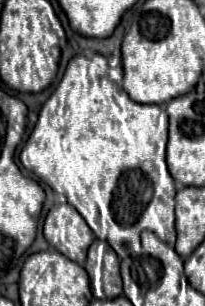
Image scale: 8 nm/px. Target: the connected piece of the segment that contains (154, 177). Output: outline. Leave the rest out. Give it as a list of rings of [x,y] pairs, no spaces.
[[[76,55],[70,59],[66,73],[42,105],[38,123],[28,137],[20,161],[22,165],[48,183],[56,193],[64,193],[68,203],[84,217],[100,241],[108,241],[120,259],[128,257],[138,245],[144,229],[168,245],[174,245],[174,195],[176,183],[168,173],[166,147],[168,115],[160,105],[134,103],[122,89],[122,66],[110,67],[102,55],[92,59]]]

